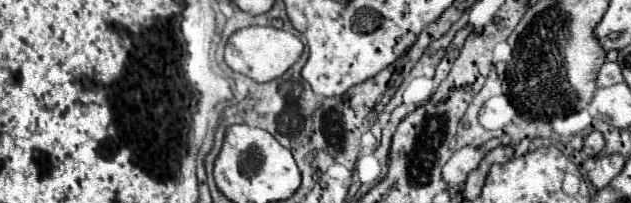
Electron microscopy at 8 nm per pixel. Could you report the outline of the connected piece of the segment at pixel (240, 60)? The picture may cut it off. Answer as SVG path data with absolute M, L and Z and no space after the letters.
M247 26L237 30L227 40L225 64L235 72L253 78L255 82L271 82L283 76L299 60L301 52L303 52L303 44L291 32L279 30L273 26Z

